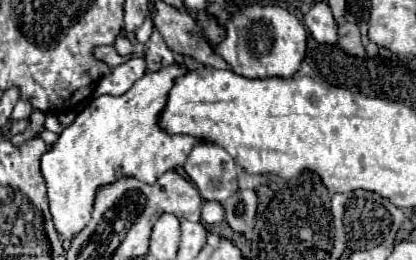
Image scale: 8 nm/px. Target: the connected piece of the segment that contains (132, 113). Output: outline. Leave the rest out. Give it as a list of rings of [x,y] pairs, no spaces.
[[[183,65],[163,67],[161,71],[145,73],[145,77],[141,77],[121,97],[101,95],[91,99],[41,157],[49,211],[55,229],[65,243],[69,243],[89,223],[99,187],[111,185],[123,177],[157,183],[163,173],[181,167],[193,145],[199,143],[199,139],[193,139],[191,135],[169,135],[157,127],[157,115],[165,107],[173,79],[185,71]]]

